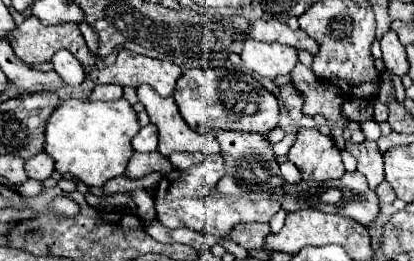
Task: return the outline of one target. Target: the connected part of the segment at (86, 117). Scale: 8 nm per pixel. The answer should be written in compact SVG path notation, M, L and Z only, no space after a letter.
M65 99L51 113L45 127L45 153L55 159L57 173L71 173L89 187L103 187L111 177L123 175L133 155L131 139L139 131L137 113L125 101L79 101Z

